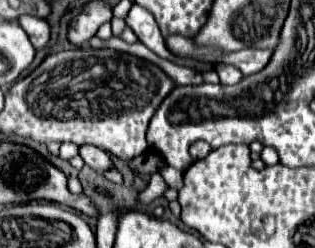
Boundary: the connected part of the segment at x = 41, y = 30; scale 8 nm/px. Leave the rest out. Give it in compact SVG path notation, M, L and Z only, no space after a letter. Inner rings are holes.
M21 16L19 22L21 22L23 30L29 34L35 50L41 50L41 48L47 46L47 42L51 38L51 28L49 28L47 20L41 20L41 18L35 18L35 16Z

